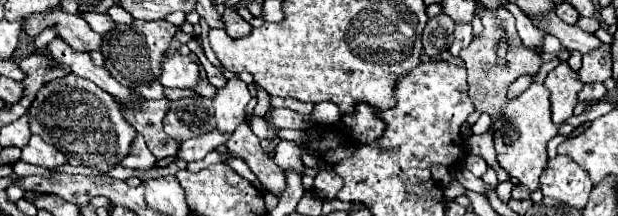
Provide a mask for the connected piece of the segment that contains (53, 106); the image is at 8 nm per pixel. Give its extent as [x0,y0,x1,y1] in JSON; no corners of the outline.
[28,74,138,174]

